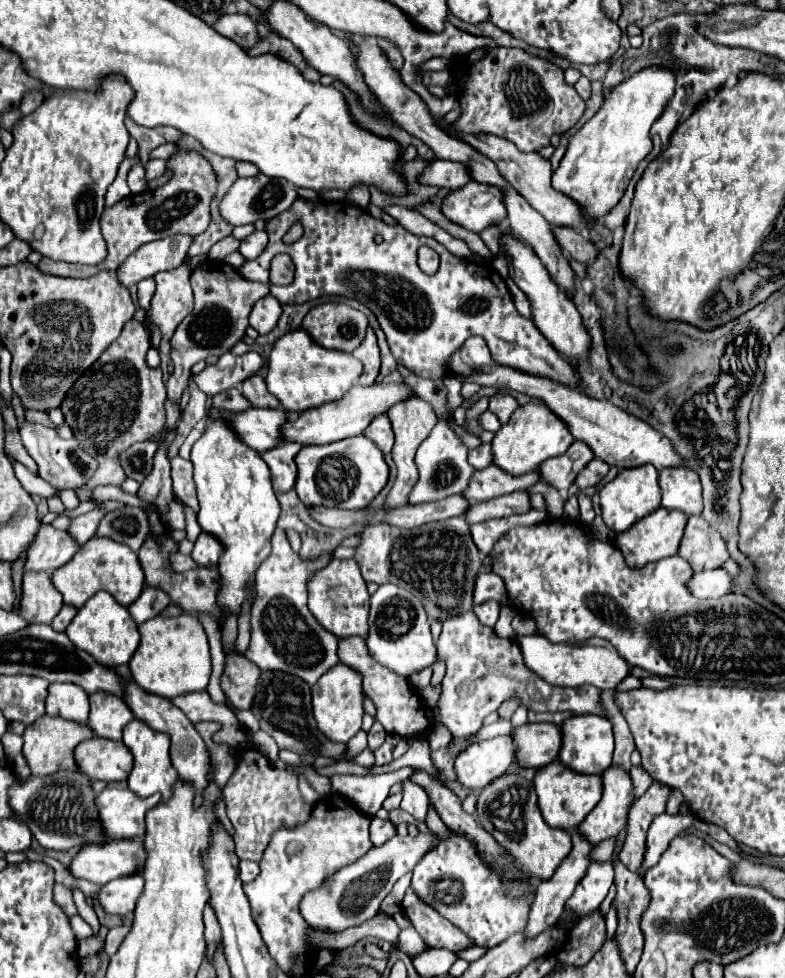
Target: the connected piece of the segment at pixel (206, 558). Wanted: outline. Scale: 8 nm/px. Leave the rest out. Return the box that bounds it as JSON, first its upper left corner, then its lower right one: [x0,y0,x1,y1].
[190,532,222,568]

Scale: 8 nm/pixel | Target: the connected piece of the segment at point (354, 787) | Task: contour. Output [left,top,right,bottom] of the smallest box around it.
[332,768,414,816]

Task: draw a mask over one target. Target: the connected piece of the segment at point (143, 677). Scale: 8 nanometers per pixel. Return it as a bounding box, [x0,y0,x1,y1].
[128,614,210,698]

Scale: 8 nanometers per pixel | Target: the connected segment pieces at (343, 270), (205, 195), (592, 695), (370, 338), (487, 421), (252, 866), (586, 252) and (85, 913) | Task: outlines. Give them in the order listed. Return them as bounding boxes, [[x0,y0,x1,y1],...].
[[238,200,578,384],[38,150,216,278],[438,612,604,738],[352,328,380,386],[480,410,500,432],[238,862,260,884],[554,228,598,264],[74,890,98,932]]

